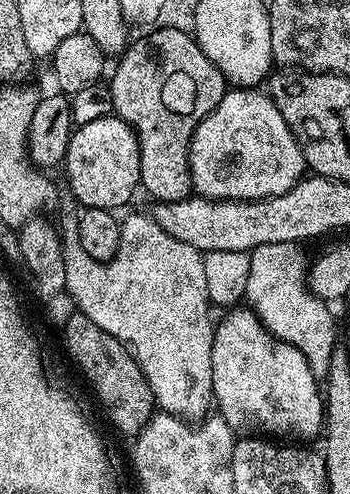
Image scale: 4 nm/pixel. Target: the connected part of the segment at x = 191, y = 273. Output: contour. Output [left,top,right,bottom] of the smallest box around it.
[61,225,215,420]

